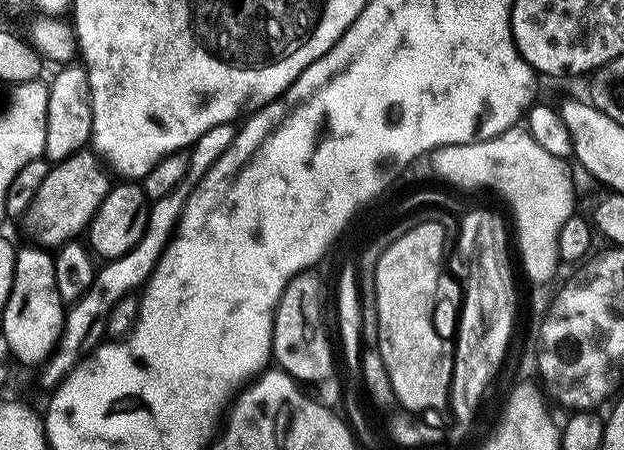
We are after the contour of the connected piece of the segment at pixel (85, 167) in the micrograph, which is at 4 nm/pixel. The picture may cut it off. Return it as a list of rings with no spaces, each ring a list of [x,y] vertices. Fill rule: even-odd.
[[[83,149],[60,162],[53,162],[48,168],[46,181],[42,181],[38,189],[38,197],[22,220],[23,226],[28,226],[29,233],[36,238],[33,240],[45,249],[55,249],[61,243],[83,236],[108,192],[110,180],[107,174],[101,156],[92,149]]]

